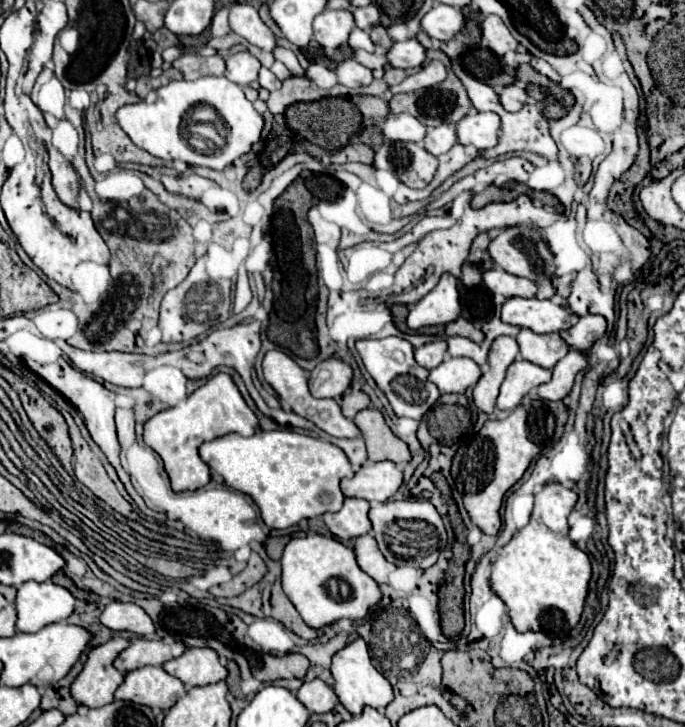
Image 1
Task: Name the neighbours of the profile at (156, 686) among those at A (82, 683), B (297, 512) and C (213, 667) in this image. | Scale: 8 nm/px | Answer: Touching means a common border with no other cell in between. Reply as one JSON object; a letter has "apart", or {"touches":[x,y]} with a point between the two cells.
{"A":{"touches":[119,686]},"B":"apart","C":{"touches":[175,676]}}

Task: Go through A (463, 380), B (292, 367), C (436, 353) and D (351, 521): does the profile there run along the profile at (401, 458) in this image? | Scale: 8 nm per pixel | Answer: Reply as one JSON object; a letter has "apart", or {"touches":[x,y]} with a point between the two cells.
{"A":"apart","B":{"touches":[357,427]},"C":"apart","D":"apart"}

